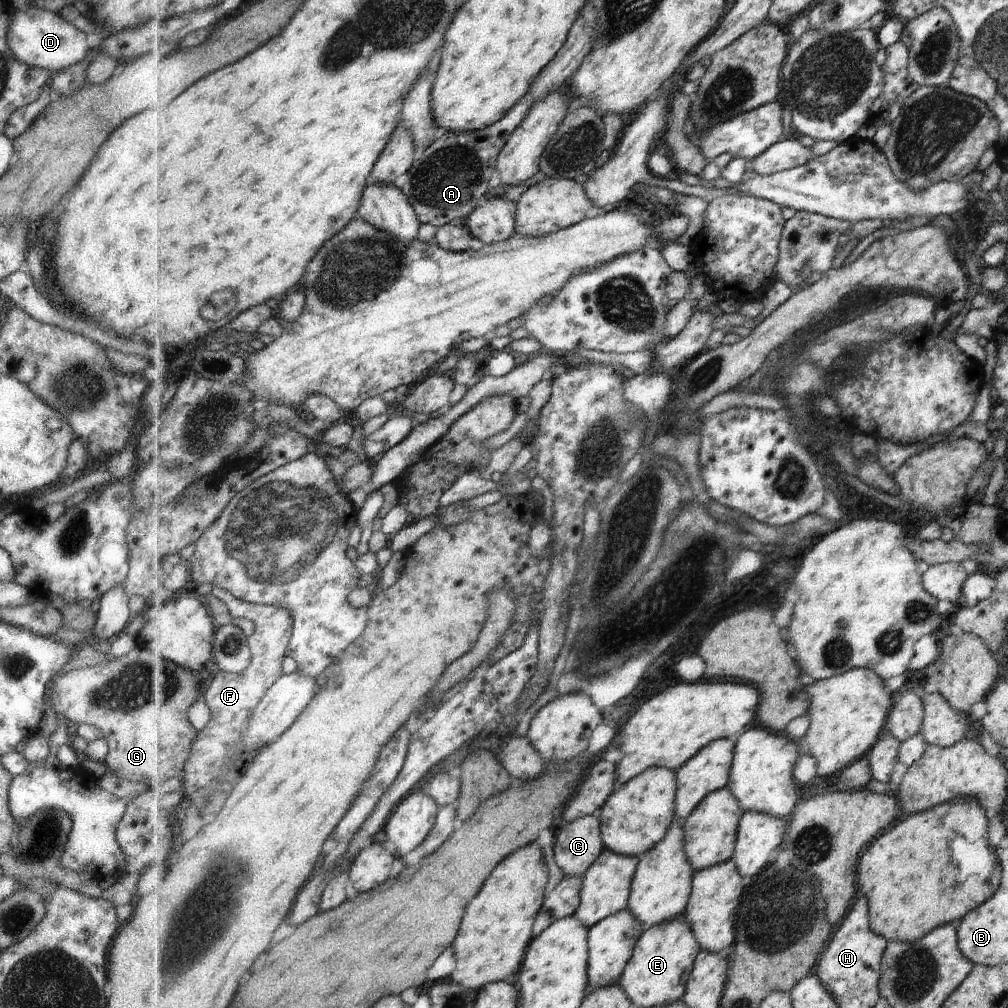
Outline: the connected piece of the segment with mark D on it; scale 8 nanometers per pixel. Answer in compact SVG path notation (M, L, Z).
M33 5L14 10L6 28L6 43L18 61L28 68L40 68L46 74L71 66L81 60L90 49L85 33L75 29L58 13L35 8Z

